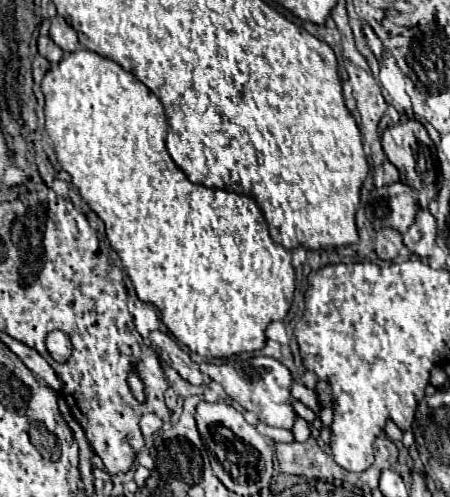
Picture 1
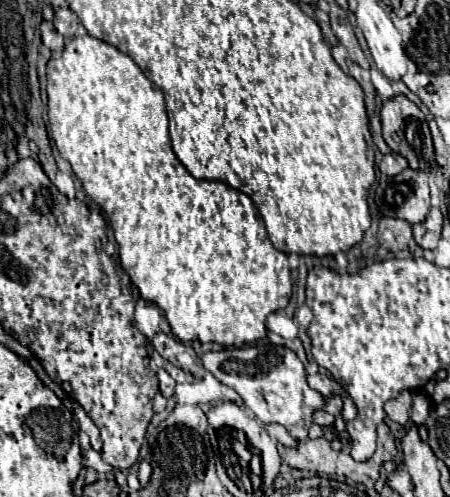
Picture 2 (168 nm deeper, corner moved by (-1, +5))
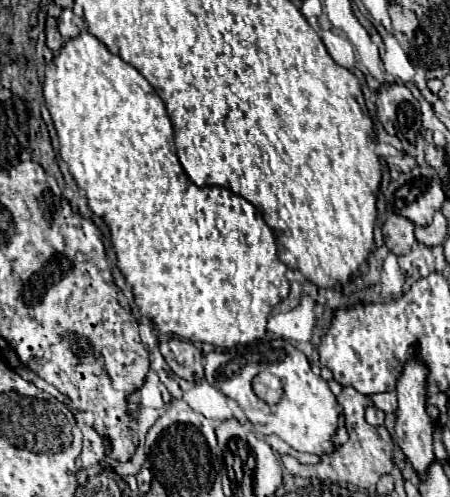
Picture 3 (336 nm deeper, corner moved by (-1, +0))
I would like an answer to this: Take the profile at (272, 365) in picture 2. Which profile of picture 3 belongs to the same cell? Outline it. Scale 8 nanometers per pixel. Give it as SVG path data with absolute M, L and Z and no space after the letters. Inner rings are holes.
M257 341L247 347L211 351L205 355L205 377L213 387L217 387L227 397L239 403L257 435L265 437L275 433L293 449L315 455L323 455L333 449L331 435L337 429L337 419L343 413L343 407L339 405L337 397L329 391L327 381L323 381L311 371L307 357L289 341ZM261 371L273 373L283 383L283 399L275 405L261 401L253 391L251 381Z

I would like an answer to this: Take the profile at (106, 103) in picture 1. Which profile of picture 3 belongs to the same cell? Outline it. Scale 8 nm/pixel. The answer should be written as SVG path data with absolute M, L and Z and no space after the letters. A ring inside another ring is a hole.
M81 33L75 39L69 39L57 57L53 57L51 63L47 63L45 80L43 81L43 95L47 109L51 113L53 125L57 137L59 137L59 155L65 161L69 173L77 181L77 185L87 193L89 207L95 215L101 215L111 231L111 241L117 253L117 267L125 275L127 285L131 287L135 295L135 303L143 317L149 317L161 333L173 333L185 341L191 343L211 343L217 347L235 347L253 343L257 339L265 337L265 325L271 309L287 299L289 295L289 281L285 277L287 265L277 257L277 245L271 229L263 221L261 213L243 197L231 193L225 187L197 187L191 183L187 173L183 171L177 153L175 153L175 141L173 141L173 125L169 121L167 109L161 101L161 97L155 93L155 89L147 83L147 79L129 63L125 63L119 55L113 55L97 37L91 33Z

